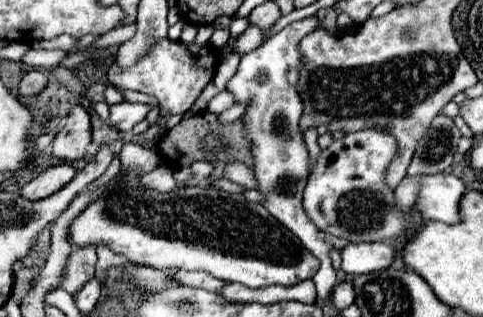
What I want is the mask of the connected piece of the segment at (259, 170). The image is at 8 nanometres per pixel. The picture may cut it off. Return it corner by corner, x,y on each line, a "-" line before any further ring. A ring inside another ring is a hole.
308,16
288,24
276,36
268,38
262,46
242,56
236,74
228,80
226,90
234,96
236,102
246,102
246,112
242,114
244,122
244,138
250,142
252,160
254,160
254,178
258,182
258,192
264,196
264,204
268,212
290,232
294,232
304,248
308,248
322,264
314,276
318,298
324,300
330,296
336,284
336,270
332,268
330,250
334,248
326,242
324,234
312,224
302,208
302,194
306,188
306,180
310,176
310,156
304,144
304,134
298,126
304,104
298,96
298,76
302,70
302,54
298,50
300,40
322,28
318,16

